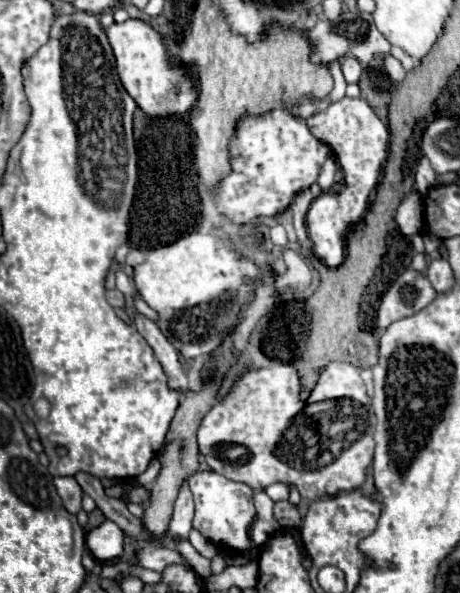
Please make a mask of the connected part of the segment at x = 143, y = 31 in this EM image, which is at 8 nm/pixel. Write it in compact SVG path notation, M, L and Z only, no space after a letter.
M128 19L124 23L114 23L106 27L106 35L116 57L122 85L142 111L158 117L170 113L184 113L194 107L196 91L190 81L188 69L176 67L170 57L166 57L166 47L162 45L160 35L150 25L138 19Z

